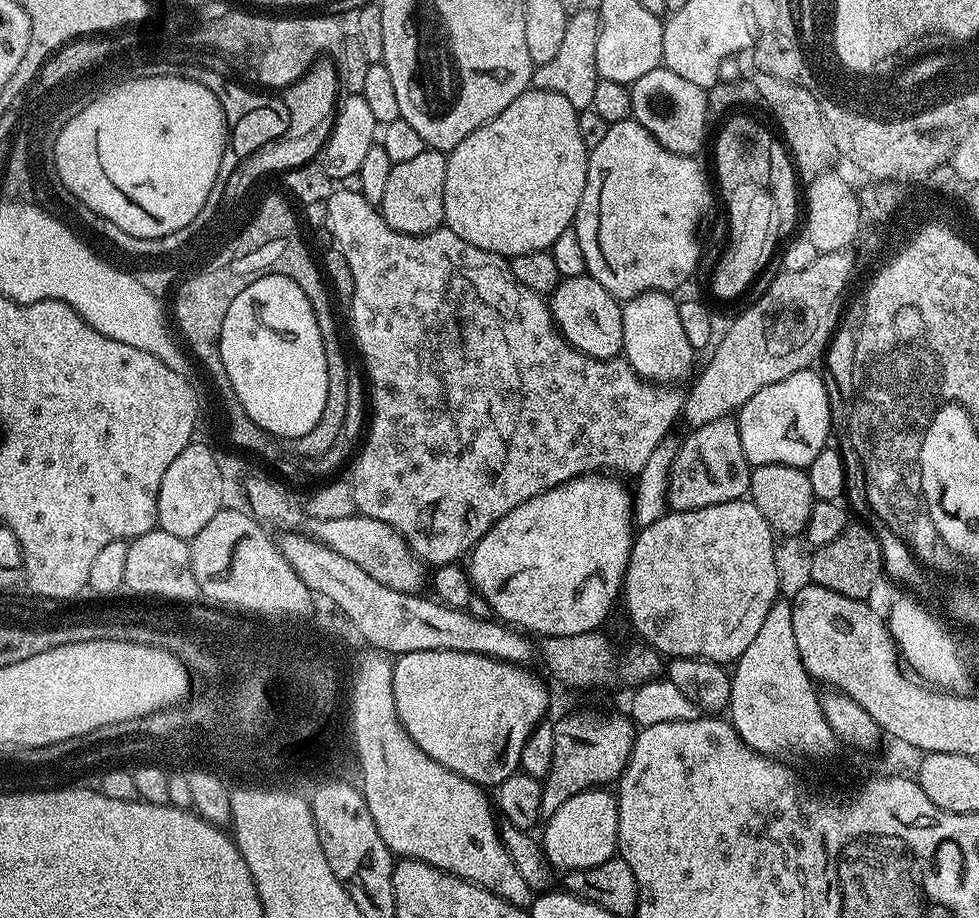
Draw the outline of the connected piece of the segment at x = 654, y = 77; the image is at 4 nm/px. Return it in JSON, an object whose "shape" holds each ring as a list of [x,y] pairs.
{"shape":[[[663,66],[650,70],[650,74],[642,74],[630,85],[632,94],[631,119],[638,121],[666,150],[683,156],[696,156],[704,144],[704,127],[708,124],[710,111],[707,106],[705,89],[694,86],[694,82],[686,82],[686,78],[678,78],[674,70]]]}

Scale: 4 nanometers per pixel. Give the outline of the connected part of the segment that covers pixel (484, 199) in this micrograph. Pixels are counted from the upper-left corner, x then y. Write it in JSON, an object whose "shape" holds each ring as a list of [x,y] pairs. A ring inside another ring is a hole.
{"shape":[[[530,86],[525,92],[518,94],[518,98],[514,98],[514,102],[510,102],[510,106],[502,110],[502,114],[490,118],[490,122],[478,126],[478,130],[466,134],[466,138],[462,138],[462,142],[458,142],[458,146],[454,146],[452,151],[447,153],[446,190],[444,191],[444,224],[446,227],[454,234],[458,234],[458,238],[470,242],[470,246],[478,246],[482,250],[505,258],[551,249],[554,238],[558,238],[562,230],[573,227],[578,202],[582,202],[582,190],[586,190],[586,170],[590,149],[586,146],[586,142],[582,142],[578,130],[579,117],[580,112],[574,106],[570,106],[570,102],[562,98],[562,94],[554,94],[550,90],[538,90]]]}

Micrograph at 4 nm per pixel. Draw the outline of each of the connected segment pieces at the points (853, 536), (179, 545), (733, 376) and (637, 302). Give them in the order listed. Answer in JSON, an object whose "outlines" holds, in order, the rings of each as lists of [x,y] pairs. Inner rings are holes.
{"outlines":[[[[852,522],[834,542],[826,542],[821,548],[811,553],[812,578],[811,583],[826,586],[826,590],[834,590],[838,594],[846,594],[855,600],[867,601],[868,595],[876,588],[876,583],[882,580],[884,563],[880,547],[876,541],[875,531],[867,528],[864,522]]],[[[159,530],[137,536],[128,546],[124,588],[137,592],[140,598],[152,598],[155,592],[164,592],[170,596],[187,596],[191,602],[195,601],[200,596],[200,587],[194,578],[189,541]]],[[[845,250],[842,252],[822,252],[816,255],[814,262],[810,262],[810,266],[806,266],[806,270],[794,270],[793,272],[785,272],[783,270],[777,271],[778,274],[768,284],[768,289],[729,326],[724,332],[724,337],[719,340],[718,343],[711,349],[712,357],[708,360],[708,365],[699,372],[698,375],[691,381],[692,389],[686,392],[684,396],[684,406],[682,409],[682,420],[683,423],[688,423],[689,429],[697,428],[702,426],[706,422],[714,422],[715,420],[722,420],[731,417],[740,407],[748,401],[748,399],[754,394],[758,394],[758,390],[762,390],[762,386],[770,386],[774,382],[782,382],[782,378],[790,378],[790,374],[795,372],[803,372],[811,369],[812,364],[816,359],[825,355],[826,349],[838,327],[838,321],[842,316],[842,304],[840,308],[840,295],[844,292],[844,287],[848,284],[848,275],[853,274],[856,267],[856,258],[851,251]]],[[[643,292],[622,307],[623,359],[643,380],[651,380],[661,386],[679,385],[679,380],[687,381],[693,375],[694,350],[682,331],[678,303],[672,299],[667,292]]]]}

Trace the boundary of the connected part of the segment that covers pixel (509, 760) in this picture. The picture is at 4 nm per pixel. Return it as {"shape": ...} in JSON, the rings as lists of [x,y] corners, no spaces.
{"shape":[[[426,650],[425,652],[405,652],[395,661],[392,669],[392,689],[394,690],[394,702],[396,703],[396,716],[402,722],[402,726],[410,734],[410,738],[423,750],[434,762],[438,762],[443,768],[448,768],[458,775],[472,780],[481,786],[495,786],[501,784],[506,778],[510,778],[519,769],[522,758],[522,746],[526,746],[526,738],[536,729],[536,725],[545,719],[544,711],[548,708],[548,688],[536,676],[528,673],[527,667],[518,664],[507,664],[504,660],[496,660],[493,656],[482,654],[470,654],[469,652],[439,652],[438,650]]]}

